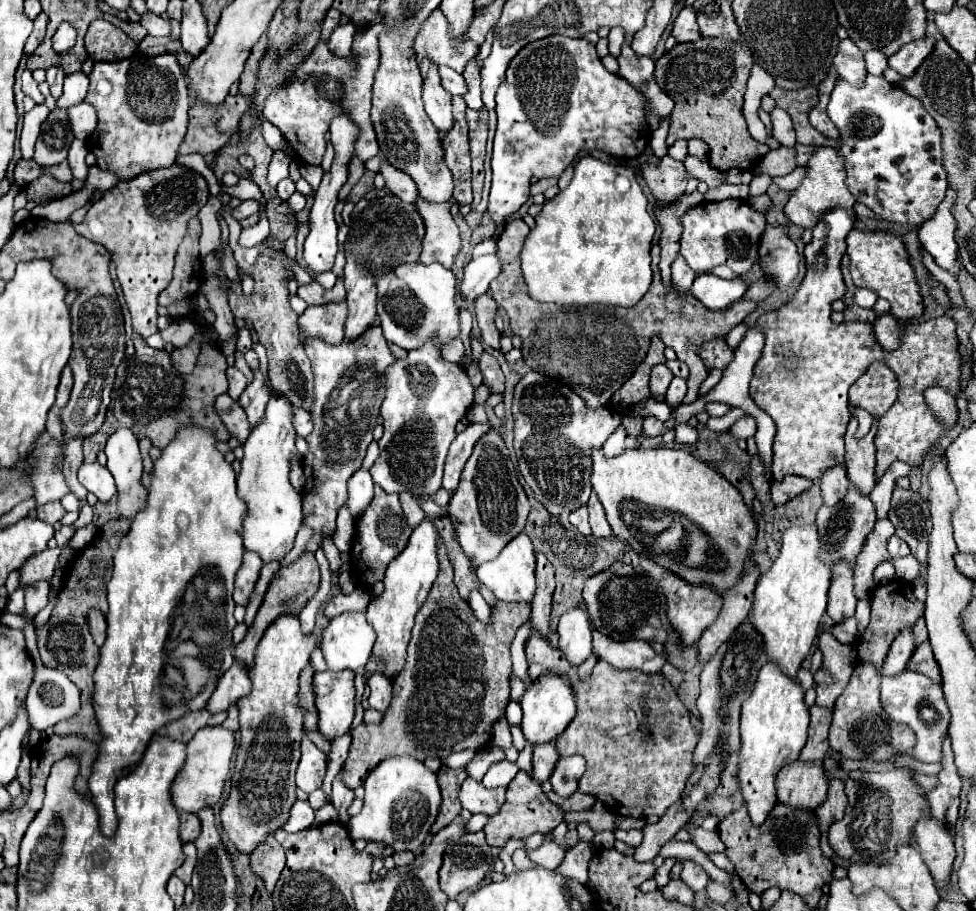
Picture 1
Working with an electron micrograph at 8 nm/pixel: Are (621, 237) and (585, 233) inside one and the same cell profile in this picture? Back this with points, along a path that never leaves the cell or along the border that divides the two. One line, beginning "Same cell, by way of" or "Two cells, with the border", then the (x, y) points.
Same cell, by way of (602, 236)

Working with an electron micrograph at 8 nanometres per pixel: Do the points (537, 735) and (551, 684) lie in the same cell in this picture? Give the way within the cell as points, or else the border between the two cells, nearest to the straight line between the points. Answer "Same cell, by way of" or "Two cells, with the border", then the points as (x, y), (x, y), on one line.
Same cell, by way of (539, 710)

